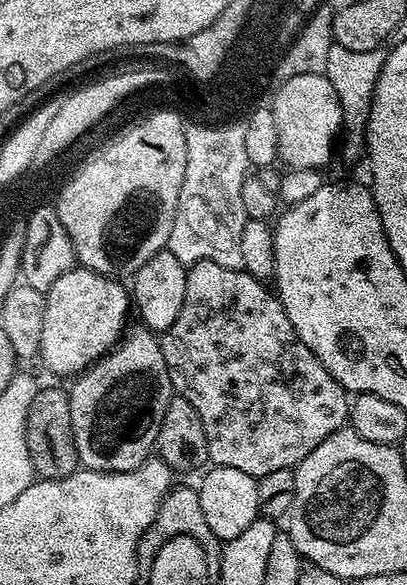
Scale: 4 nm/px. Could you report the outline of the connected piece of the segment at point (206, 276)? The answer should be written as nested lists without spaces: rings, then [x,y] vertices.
[[[199,261],[196,265],[190,266],[185,279],[185,303],[181,311],[177,311],[177,319],[173,319],[173,327],[169,327],[166,333],[162,334],[161,344],[165,363],[169,367],[169,379],[171,388],[176,394],[185,399],[201,415],[201,427],[205,427],[207,436],[207,456],[212,466],[237,467],[237,471],[245,471],[245,475],[253,478],[261,478],[269,475],[270,472],[281,471],[282,469],[294,470],[329,435],[333,435],[338,429],[344,428],[349,421],[349,394],[342,385],[339,385],[329,375],[329,371],[313,355],[305,343],[297,335],[293,323],[289,323],[289,315],[285,315],[283,305],[274,292],[267,293],[268,286],[258,281],[253,275],[249,275],[243,269],[230,269],[221,267],[221,263],[212,261]]]

